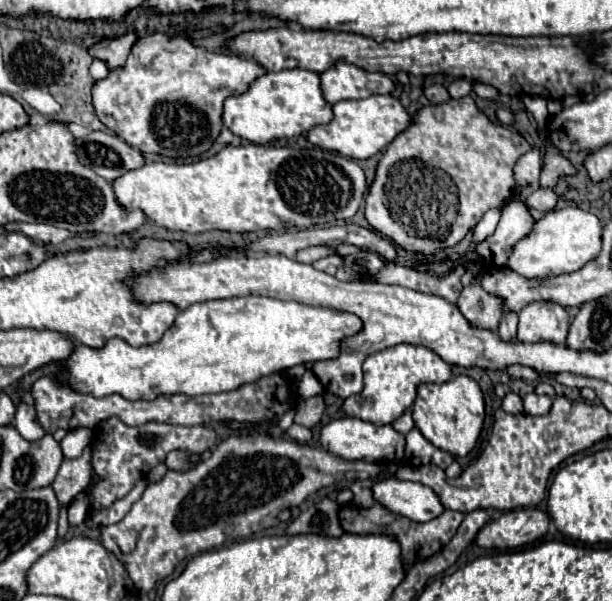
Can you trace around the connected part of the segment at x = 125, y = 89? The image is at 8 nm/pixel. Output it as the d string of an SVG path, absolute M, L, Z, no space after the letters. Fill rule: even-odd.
M155 32L133 44L123 66L111 68L107 78L93 84L91 98L97 118L113 132L121 130L121 138L133 148L169 158L187 158L211 148L223 128L223 100L245 92L249 82L261 74L265 70L249 58L209 52L191 44L189 38L169 38Z

